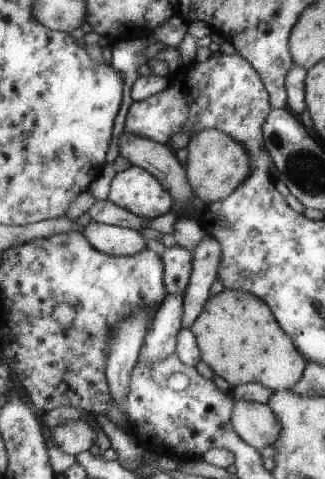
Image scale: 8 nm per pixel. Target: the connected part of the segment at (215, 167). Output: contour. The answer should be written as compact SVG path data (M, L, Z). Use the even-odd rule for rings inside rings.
M206 129L191 138L186 163L190 184L206 204L228 198L249 177L252 164L247 148L218 129Z

